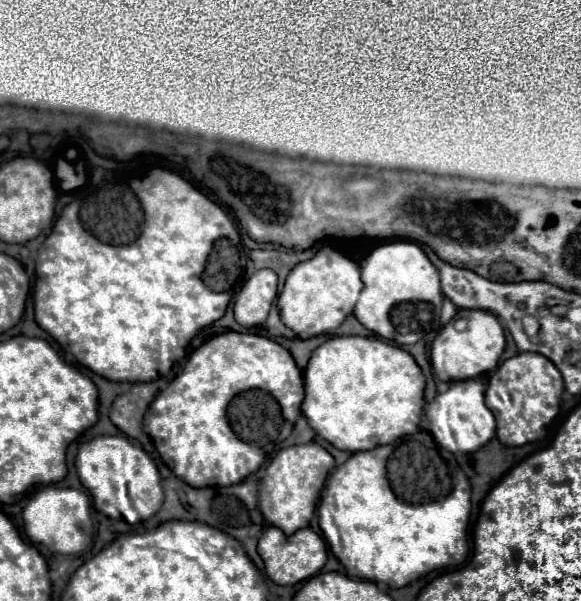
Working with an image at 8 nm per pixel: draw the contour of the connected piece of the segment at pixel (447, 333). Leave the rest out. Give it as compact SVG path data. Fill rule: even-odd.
M458 310L454 320L448 322L432 342L430 362L432 362L434 374L442 382L452 382L452 380L468 380L468 378L496 370L500 354L504 352L504 346L506 346L504 330L502 330L502 324L498 322L498 318L484 310ZM462 316L468 318L468 328L458 332L458 330L454 330L454 320L458 320Z

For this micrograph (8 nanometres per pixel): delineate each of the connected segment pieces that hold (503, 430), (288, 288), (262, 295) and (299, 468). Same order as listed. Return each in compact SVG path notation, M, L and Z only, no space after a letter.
M522 352L508 358L492 376L486 390L486 406L496 416L496 436L506 446L522 446L542 440L548 424L560 410L560 396L564 392L562 374L542 354Z
M322 246L314 258L296 264L288 274L284 290L278 296L280 318L296 334L326 334L338 328L344 318L352 314L362 288L364 284L360 280L360 266L340 250Z
M272 270L252 274L234 302L236 322L242 326L258 326L266 320L270 306L278 294L278 278Z
M316 442L298 444L280 450L274 456L274 460L268 464L266 474L260 482L258 506L266 522L284 530L284 534L294 534L296 530L306 528L310 524L310 518L316 508L316 500L320 496L320 490L324 488L330 468L334 468L334 458L328 454L326 448L322 448Z

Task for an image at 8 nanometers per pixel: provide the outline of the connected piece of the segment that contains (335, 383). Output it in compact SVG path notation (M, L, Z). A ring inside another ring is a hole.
M338 336L312 352L312 358L304 370L306 398L301 409L308 424L322 436L326 442L338 450L360 452L372 450L376 446L394 442L396 438L414 434L420 424L422 406L424 406L424 376L414 358L392 344L386 344L380 338L362 338L362 336Z

